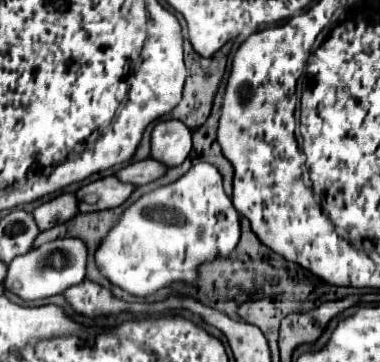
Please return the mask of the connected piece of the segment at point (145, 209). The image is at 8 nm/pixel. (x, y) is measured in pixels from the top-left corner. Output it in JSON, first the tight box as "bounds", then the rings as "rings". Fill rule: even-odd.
{"bounds":[95,161,241,297],"rings":[[[199,161],[171,185],[157,187],[145,193],[143,197],[139,197],[135,203],[131,203],[121,213],[119,221],[109,229],[109,233],[101,239],[95,251],[95,263],[107,281],[121,287],[129,295],[145,297],[177,281],[197,285],[197,279],[199,279],[197,267],[201,263],[211,263],[217,257],[227,259],[237,247],[239,237],[241,237],[239,213],[235,211],[231,199],[223,191],[223,177],[219,169],[211,163]]]}

